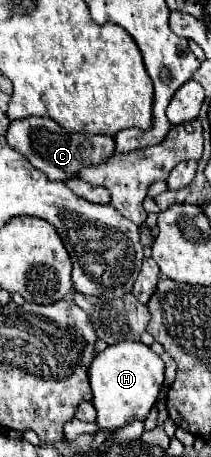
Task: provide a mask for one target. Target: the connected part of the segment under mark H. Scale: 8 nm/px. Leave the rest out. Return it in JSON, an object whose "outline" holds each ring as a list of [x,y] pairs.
{"outline":[[[123,340],[95,354],[89,366],[89,384],[93,390],[93,406],[97,408],[99,428],[115,430],[127,426],[133,420],[145,420],[157,400],[159,388],[163,384],[163,372],[163,360],[143,342]]]}

